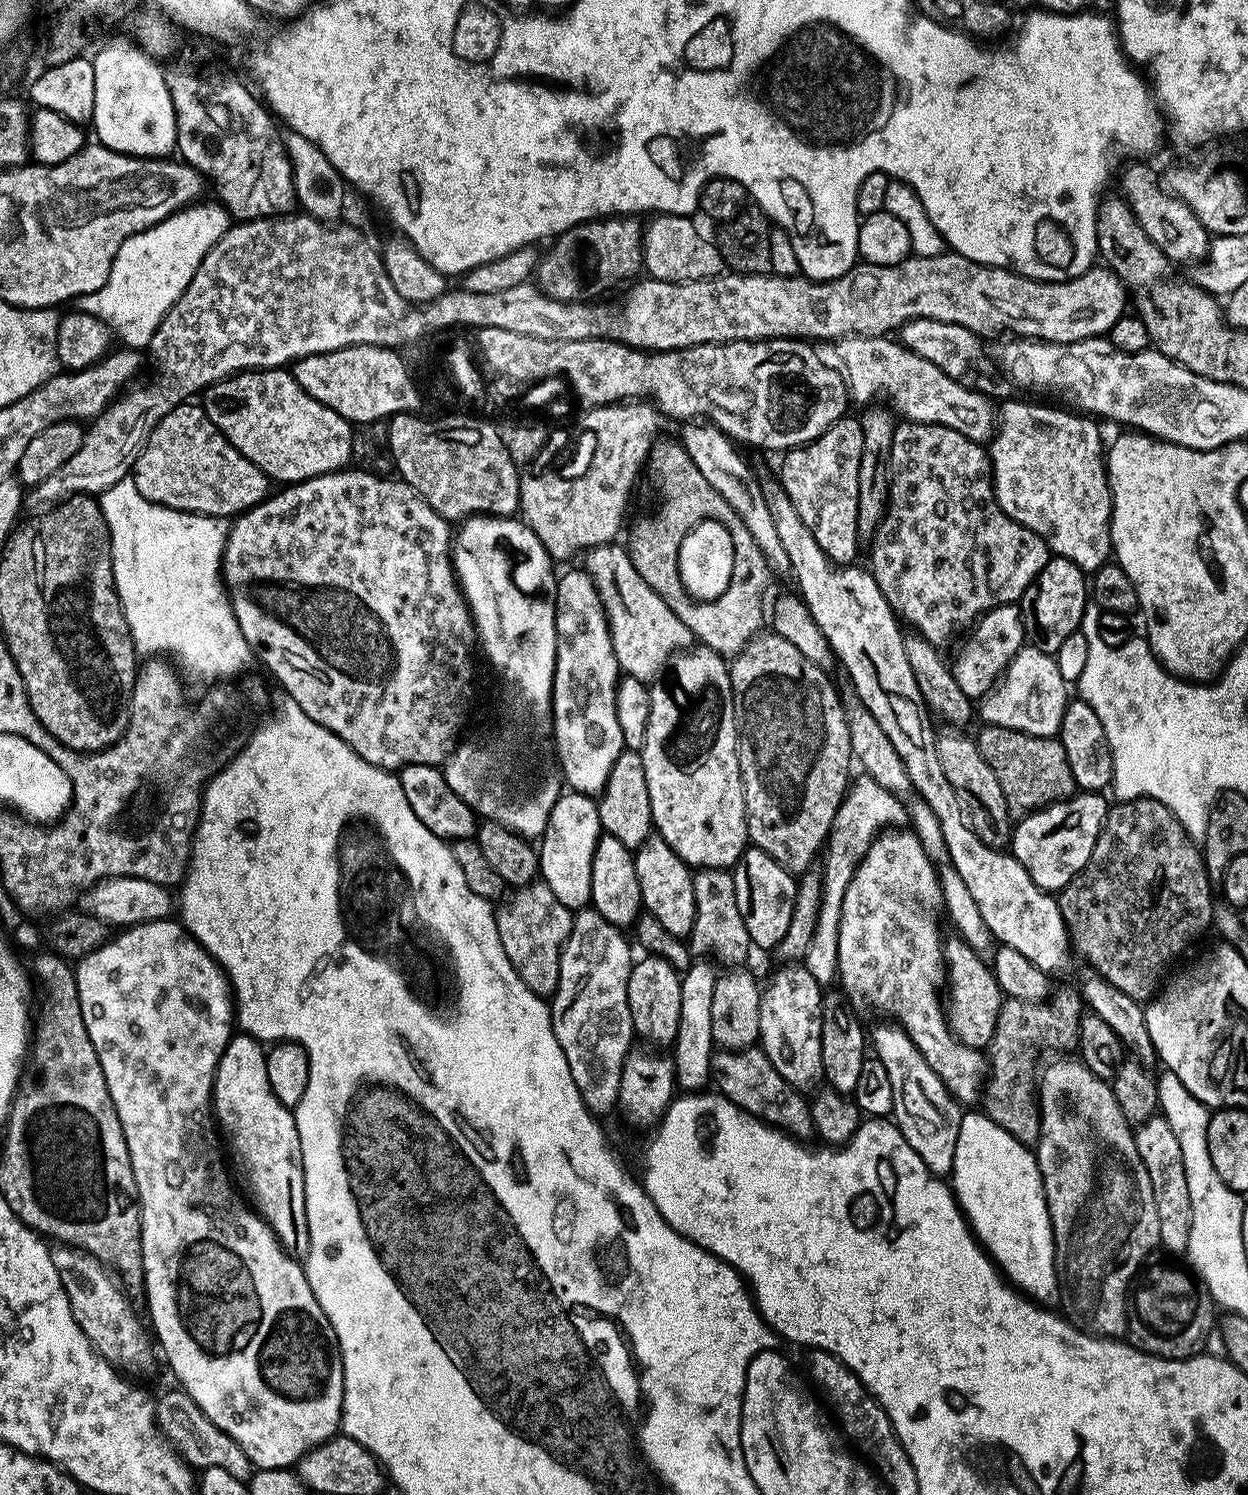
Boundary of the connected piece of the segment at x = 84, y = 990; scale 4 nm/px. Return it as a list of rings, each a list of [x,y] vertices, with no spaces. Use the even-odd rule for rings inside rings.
[[[169,918],[134,924],[117,932],[120,933],[117,936],[115,933],[98,950],[86,954],[75,965],[74,971],[78,986],[78,1002],[82,1006],[82,1022],[86,1022],[86,1034],[90,1034],[90,1042],[94,1042],[94,1050],[98,1054],[98,1062],[102,1066],[102,1074],[106,1078],[110,1098],[118,1114],[118,1122],[122,1122],[122,1134],[126,1138],[130,1166],[134,1170],[134,1182],[138,1186],[144,1266],[142,1292],[143,1295],[148,1295],[149,1317],[147,1316],[147,1319],[150,1321],[154,1336],[156,1331],[155,1339],[158,1341],[159,1351],[160,1348],[164,1351],[164,1356],[168,1359],[177,1382],[180,1383],[177,1385],[188,1392],[190,1398],[194,1398],[194,1402],[210,1418],[210,1422],[214,1422],[218,1430],[226,1430],[226,1434],[230,1434],[230,1438],[234,1438],[234,1442],[238,1442],[238,1446],[246,1450],[246,1458],[250,1458],[250,1462],[257,1469],[291,1469],[309,1450],[331,1440],[341,1431],[344,1367],[340,1357],[340,1342],[322,1306],[318,1306],[318,1298],[314,1298],[310,1290],[310,1282],[304,1273],[303,1263],[285,1252],[274,1230],[259,1212],[253,1210],[247,1203],[244,1205],[236,1197],[236,1188],[228,1177],[229,1165],[226,1163],[226,1152],[222,1147],[217,1125],[214,1123],[212,1087],[220,1056],[234,1035],[232,989],[219,962],[184,929],[179,919]]]

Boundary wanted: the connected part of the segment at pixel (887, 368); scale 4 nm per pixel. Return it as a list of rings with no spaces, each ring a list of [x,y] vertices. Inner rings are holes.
[[[857,336],[845,339],[843,344],[842,372],[846,377],[851,399],[855,403],[857,400],[863,406],[868,406],[875,401],[872,399],[879,392],[889,392],[892,395],[891,407],[905,421],[913,424],[941,424],[958,430],[958,434],[977,442],[993,439],[998,427],[998,412],[995,407],[992,409],[991,402],[980,390],[959,384],[957,380],[950,378],[950,374],[938,370],[934,362],[914,354],[888,336]]]

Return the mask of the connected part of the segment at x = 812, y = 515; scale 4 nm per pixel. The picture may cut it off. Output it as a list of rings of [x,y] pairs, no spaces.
[[[852,414],[845,415],[830,425],[816,440],[802,444],[799,448],[789,448],[783,453],[778,479],[786,490],[790,502],[794,502],[794,510],[798,510],[798,518],[810,526],[810,534],[818,546],[822,546],[825,554],[833,564],[848,566],[853,563],[856,551],[862,548],[858,538],[858,470],[862,462],[862,426],[859,419]]]

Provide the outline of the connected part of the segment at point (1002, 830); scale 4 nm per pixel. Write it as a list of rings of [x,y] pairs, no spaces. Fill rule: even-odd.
[[[944,726],[936,733],[936,749],[938,762],[942,762],[942,770],[946,773],[946,782],[954,786],[962,814],[966,814],[966,822],[970,822],[974,834],[978,834],[978,838],[982,838],[982,842],[991,848],[1003,849],[1012,838],[1013,825],[1008,824],[1010,813],[1002,794],[1002,786],[998,786],[998,778],[994,778],[990,762],[982,758],[975,739],[971,735],[968,737],[959,727]]]

